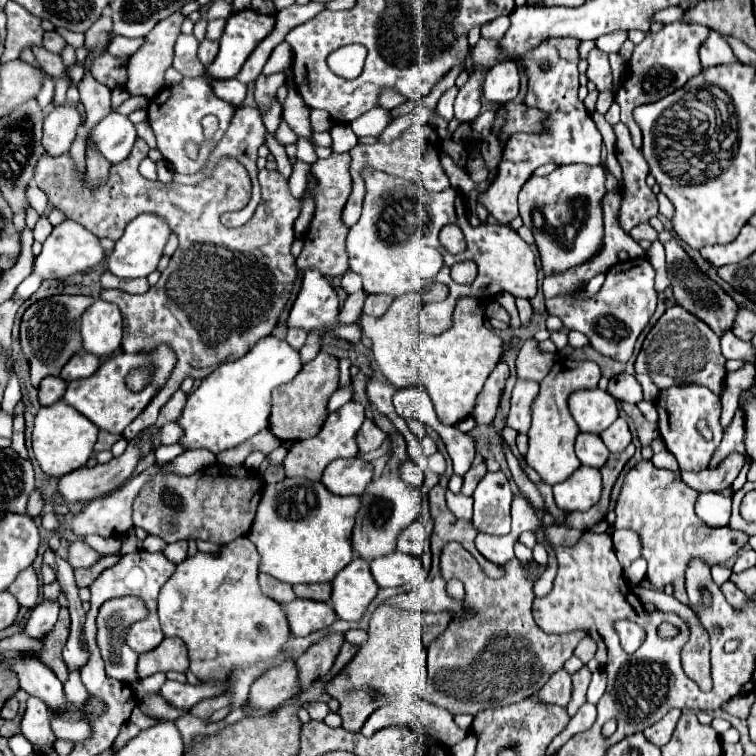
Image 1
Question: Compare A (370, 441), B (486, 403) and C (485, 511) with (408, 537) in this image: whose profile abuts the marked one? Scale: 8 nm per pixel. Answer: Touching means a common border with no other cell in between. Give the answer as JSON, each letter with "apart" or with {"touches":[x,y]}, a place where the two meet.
{"A":"apart","B":"apart","C":"apart"}

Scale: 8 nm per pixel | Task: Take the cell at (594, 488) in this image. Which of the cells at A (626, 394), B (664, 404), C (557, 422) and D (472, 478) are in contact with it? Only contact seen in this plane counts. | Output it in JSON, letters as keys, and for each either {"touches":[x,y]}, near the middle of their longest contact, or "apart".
{"A":"apart","B":"apart","C":{"touches":[566,477]},"D":"apart"}

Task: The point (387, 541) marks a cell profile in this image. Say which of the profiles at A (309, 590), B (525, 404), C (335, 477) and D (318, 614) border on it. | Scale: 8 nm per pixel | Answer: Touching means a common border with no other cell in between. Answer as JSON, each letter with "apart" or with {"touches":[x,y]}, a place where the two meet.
{"A":"apart","B":"apart","C":{"touches":[365,488]},"D":"apart"}

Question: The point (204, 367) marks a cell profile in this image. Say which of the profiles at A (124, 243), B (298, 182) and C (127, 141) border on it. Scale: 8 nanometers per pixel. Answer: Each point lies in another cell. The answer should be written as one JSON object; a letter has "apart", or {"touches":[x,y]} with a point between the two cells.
{"A":{"touches":[146,213]},"B":{"touches":[291,192]},"C":{"touches":[127,156]}}

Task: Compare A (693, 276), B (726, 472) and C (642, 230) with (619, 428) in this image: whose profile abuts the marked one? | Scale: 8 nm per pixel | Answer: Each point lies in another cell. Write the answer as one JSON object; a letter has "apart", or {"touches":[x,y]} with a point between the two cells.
{"A":"apart","B":"apart","C":"apart"}

